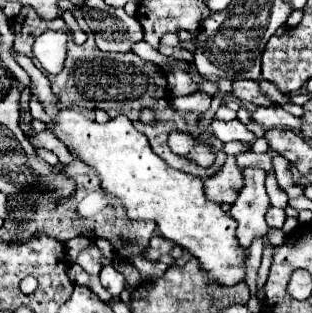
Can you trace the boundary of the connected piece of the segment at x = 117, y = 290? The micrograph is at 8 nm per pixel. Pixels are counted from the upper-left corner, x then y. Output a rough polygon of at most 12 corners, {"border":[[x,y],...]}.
{"border":[[113,265],[103,267],[99,277],[113,297],[125,289],[125,279]]}

